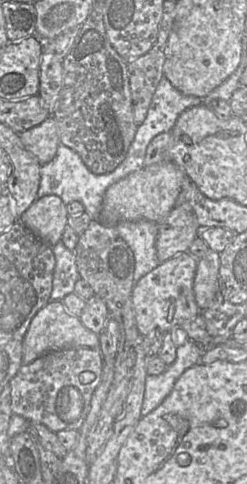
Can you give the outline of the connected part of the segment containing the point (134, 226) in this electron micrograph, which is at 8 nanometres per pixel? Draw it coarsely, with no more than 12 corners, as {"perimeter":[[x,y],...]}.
{"perimeter":[[121,221],[113,227],[133,252],[137,282],[160,264],[159,224]]}

